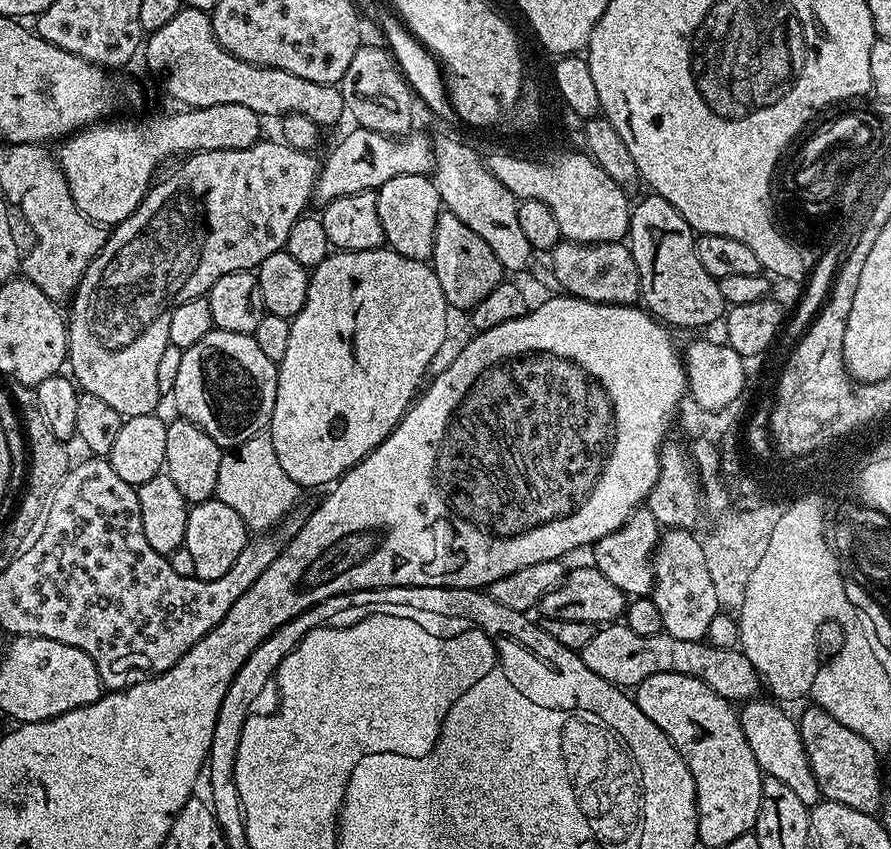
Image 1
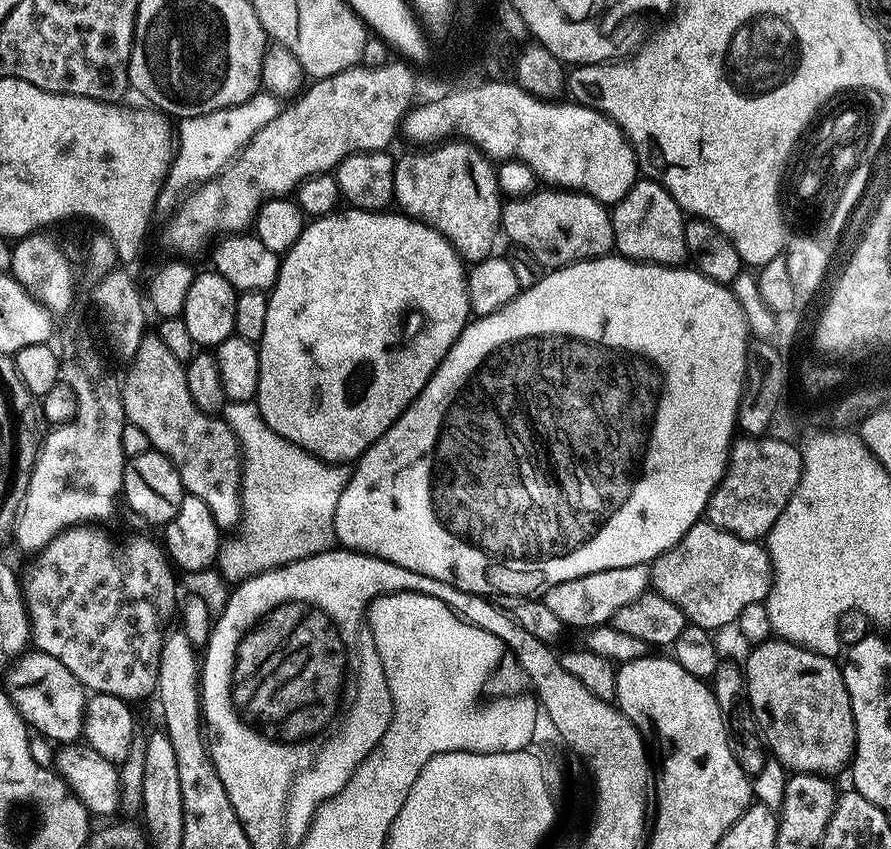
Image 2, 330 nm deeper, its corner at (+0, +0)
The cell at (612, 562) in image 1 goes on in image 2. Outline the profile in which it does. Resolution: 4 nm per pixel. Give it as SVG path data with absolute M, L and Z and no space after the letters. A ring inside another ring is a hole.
M697 522L673 548L652 561L650 584L659 596L682 610L687 623L715 630L735 624L745 606L767 601L772 562L763 543L743 540L713 524Z

